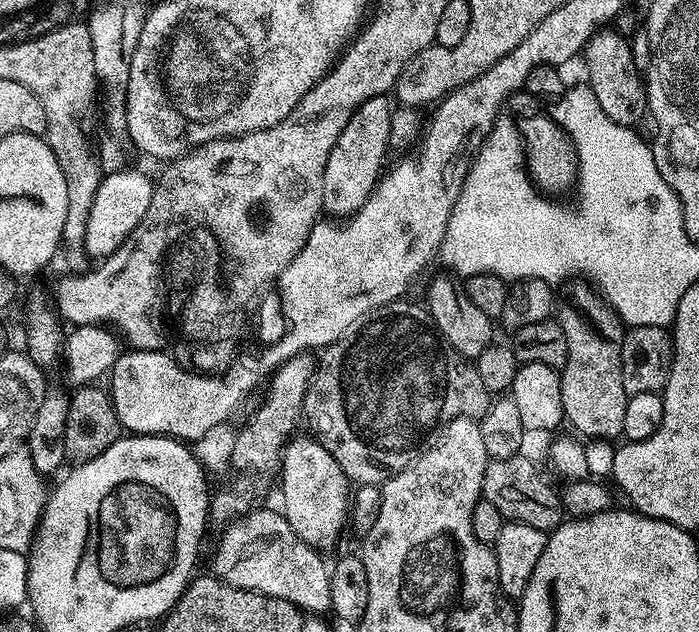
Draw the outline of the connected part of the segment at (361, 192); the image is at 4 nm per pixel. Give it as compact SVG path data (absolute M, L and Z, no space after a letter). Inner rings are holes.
M387 95L375 96L362 104L346 122L346 130L338 134L338 142L334 142L334 150L326 158L326 174L322 174L322 202L324 212L348 212L355 214L360 211L362 205L372 197L372 189L376 187L381 175L380 167L384 164L384 155L390 152L388 139L392 132L392 114L394 104Z

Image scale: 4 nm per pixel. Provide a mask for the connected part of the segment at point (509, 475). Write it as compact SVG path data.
M521 454L505 460L492 460L484 475L483 499L489 500L500 510L505 521L534 526L538 530L551 533L565 519L566 513L562 496L540 477L540 472Z

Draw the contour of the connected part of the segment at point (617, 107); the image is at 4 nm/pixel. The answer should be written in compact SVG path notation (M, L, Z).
M601 30L588 39L582 53L582 61L588 67L586 83L594 90L594 98L598 98L598 106L606 110L606 118L631 128L639 125L639 120L645 119L648 112L648 95L645 92L645 81L642 73L634 68L632 45L629 37L620 32Z

